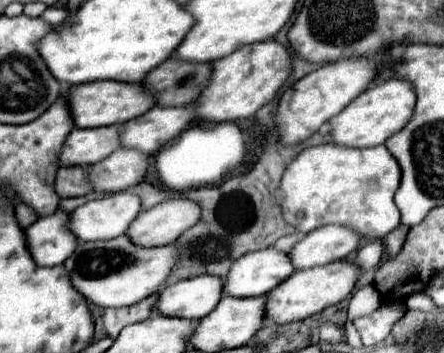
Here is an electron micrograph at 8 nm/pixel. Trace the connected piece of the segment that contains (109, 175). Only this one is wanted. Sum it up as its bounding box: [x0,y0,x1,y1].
[90,148,150,192]

